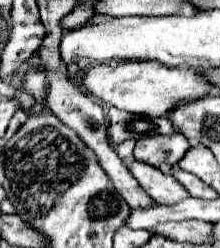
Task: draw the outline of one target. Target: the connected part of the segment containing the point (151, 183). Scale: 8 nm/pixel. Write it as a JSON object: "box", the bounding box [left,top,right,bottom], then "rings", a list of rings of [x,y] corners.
{"box":[128,161,188,205],"rings":[[[134,161],[128,169],[140,187],[160,205],[174,205],[188,197],[188,191],[172,175],[166,175],[160,169],[140,161]]]}

